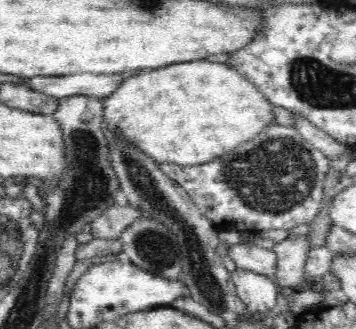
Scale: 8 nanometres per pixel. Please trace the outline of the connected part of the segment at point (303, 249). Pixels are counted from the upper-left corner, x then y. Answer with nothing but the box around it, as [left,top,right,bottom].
[272,235,310,287]

